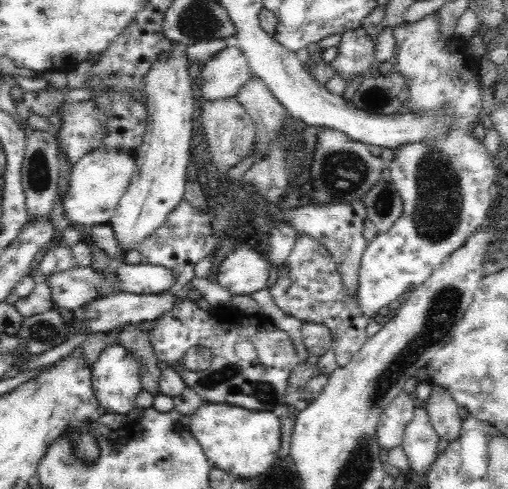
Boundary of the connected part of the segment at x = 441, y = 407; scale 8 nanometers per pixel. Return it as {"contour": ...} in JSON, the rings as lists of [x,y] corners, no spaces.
{"contour":[[[430,382],[431,392],[426,399],[426,412],[428,413],[431,424],[439,438],[445,437],[449,441],[458,438],[462,418],[459,414],[459,404],[455,402],[453,394],[447,388]]]}

